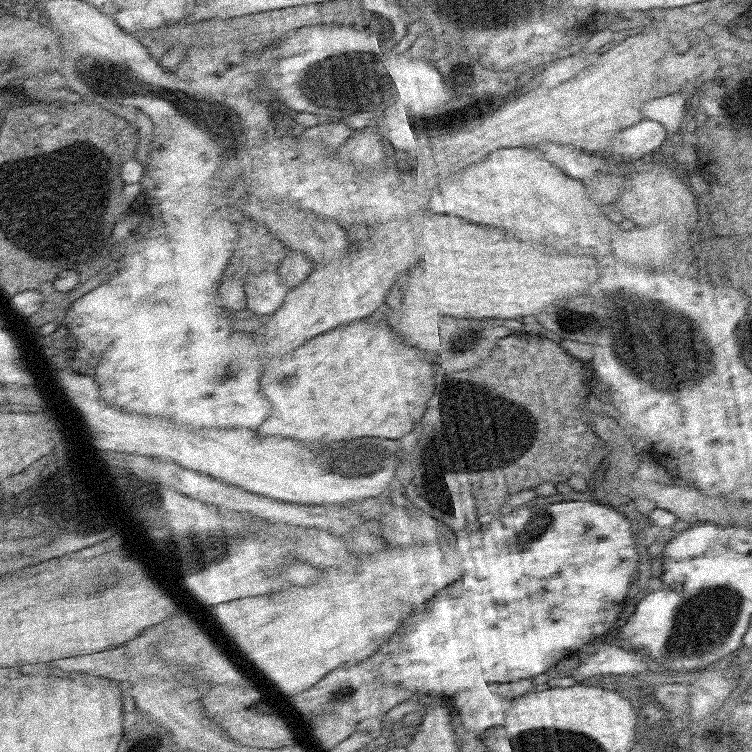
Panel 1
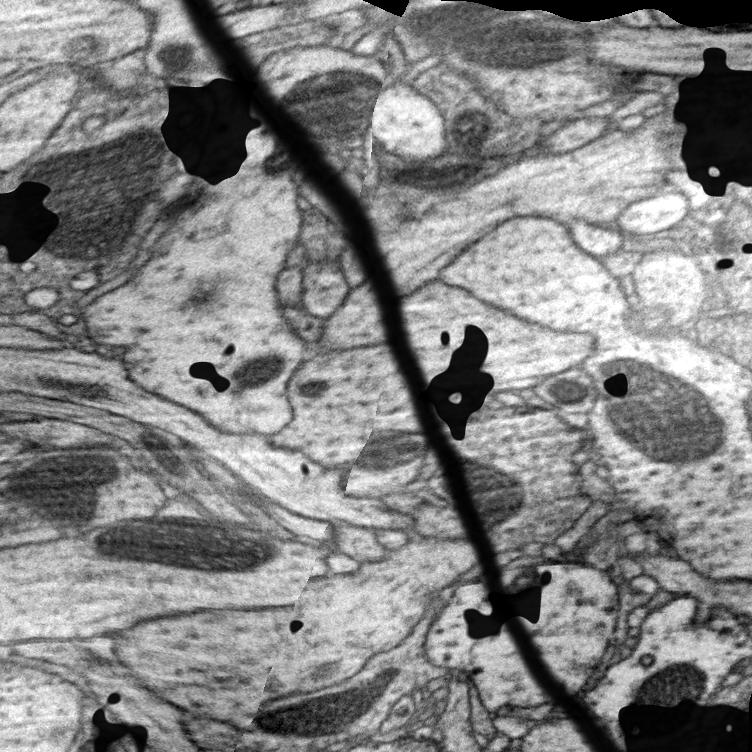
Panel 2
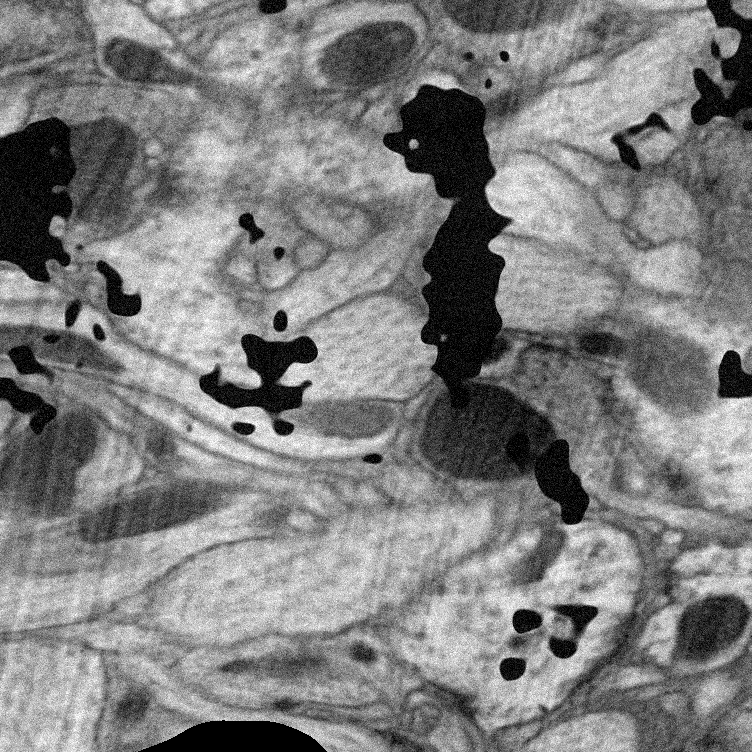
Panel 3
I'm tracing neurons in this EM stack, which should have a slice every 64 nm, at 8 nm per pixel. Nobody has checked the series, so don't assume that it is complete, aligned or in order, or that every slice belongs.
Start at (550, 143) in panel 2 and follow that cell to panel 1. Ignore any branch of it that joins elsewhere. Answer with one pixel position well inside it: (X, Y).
(563, 69)

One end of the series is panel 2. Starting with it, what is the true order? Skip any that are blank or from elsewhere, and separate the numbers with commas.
2, 1, 3

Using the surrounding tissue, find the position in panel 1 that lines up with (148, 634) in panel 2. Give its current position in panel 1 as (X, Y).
(176, 621)

